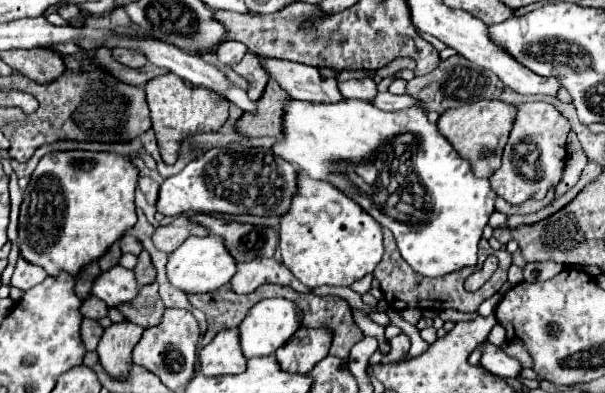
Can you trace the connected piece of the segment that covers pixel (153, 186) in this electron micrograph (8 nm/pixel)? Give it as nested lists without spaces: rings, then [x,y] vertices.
[[[142,176],[140,180],[138,180],[138,186],[140,186],[140,190],[142,190],[142,194],[146,196],[146,200],[148,200],[148,204],[152,204],[152,206],[156,206],[156,200],[158,200],[158,182],[154,182],[152,178],[146,178],[146,176]]]

